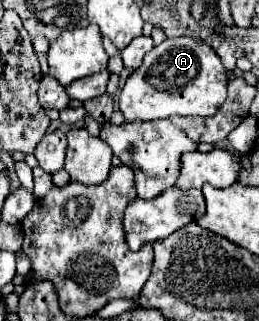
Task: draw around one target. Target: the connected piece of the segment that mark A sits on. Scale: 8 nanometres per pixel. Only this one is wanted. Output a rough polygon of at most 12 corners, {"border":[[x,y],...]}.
{"border":[[201,39],[155,45],[125,81],[127,121],[211,117],[227,69]]}

